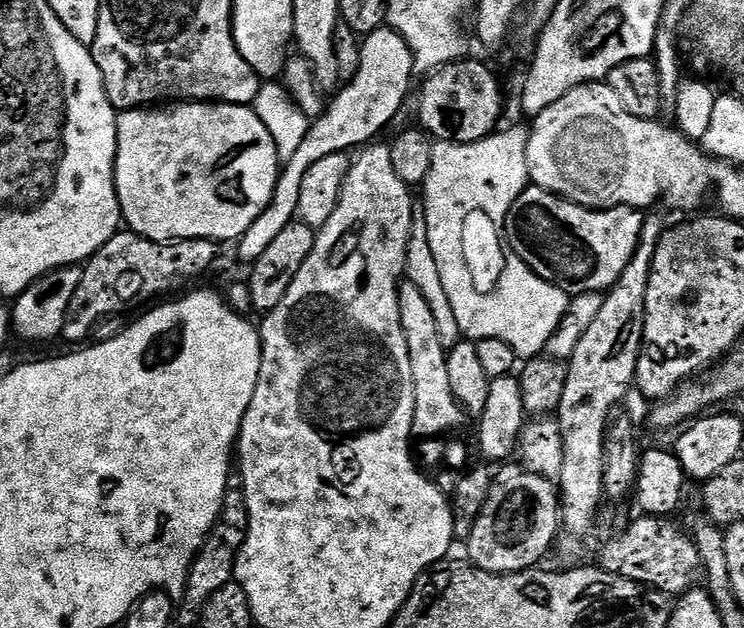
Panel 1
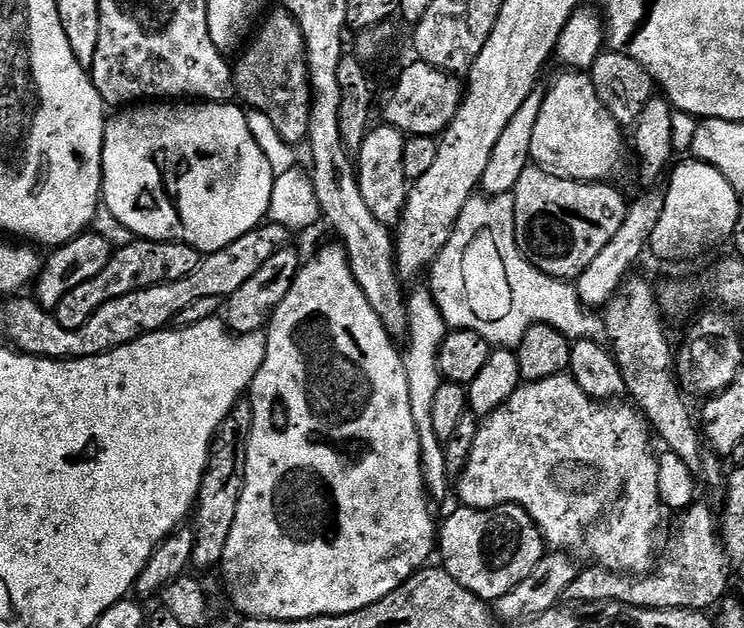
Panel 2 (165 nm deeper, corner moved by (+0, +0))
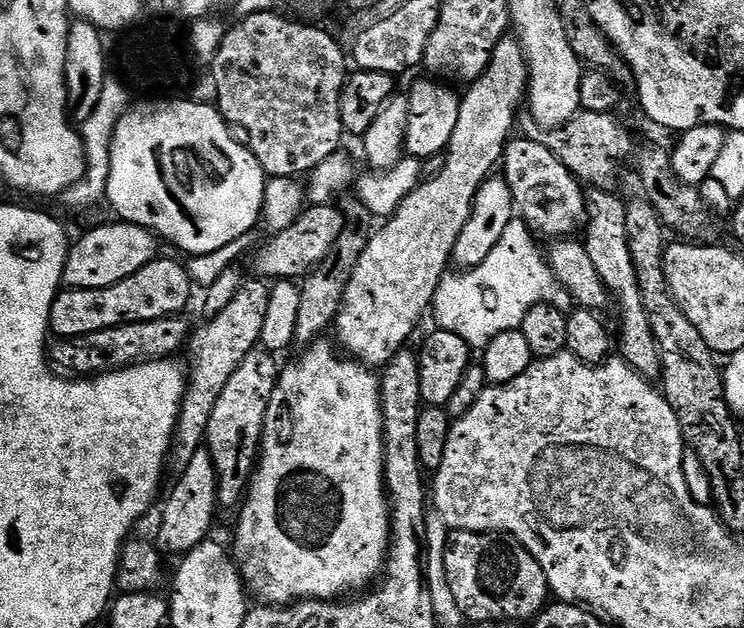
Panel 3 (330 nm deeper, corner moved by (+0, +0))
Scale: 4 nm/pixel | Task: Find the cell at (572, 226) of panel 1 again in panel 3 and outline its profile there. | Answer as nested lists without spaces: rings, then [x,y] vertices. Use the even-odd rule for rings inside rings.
[[[509,139],[504,145],[502,178],[510,186],[512,202],[519,219],[536,234],[541,232],[551,238],[575,237],[588,218],[588,208],[584,204],[585,189],[581,181],[570,170],[566,170],[566,166],[562,166],[556,155],[546,150],[546,146],[542,146],[539,140],[516,139]]]

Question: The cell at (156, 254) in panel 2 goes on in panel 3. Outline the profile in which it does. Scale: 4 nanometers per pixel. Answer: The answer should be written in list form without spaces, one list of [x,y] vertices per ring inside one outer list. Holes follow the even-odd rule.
[[[157,258],[142,266],[138,274],[130,274],[122,282],[105,288],[70,288],[61,291],[52,307],[48,309],[48,326],[55,335],[60,338],[70,336],[85,336],[101,332],[107,328],[121,328],[123,324],[137,324],[138,322],[150,322],[151,320],[165,320],[168,316],[181,315],[184,307],[192,300],[194,285],[187,267],[176,260],[163,260]]]

